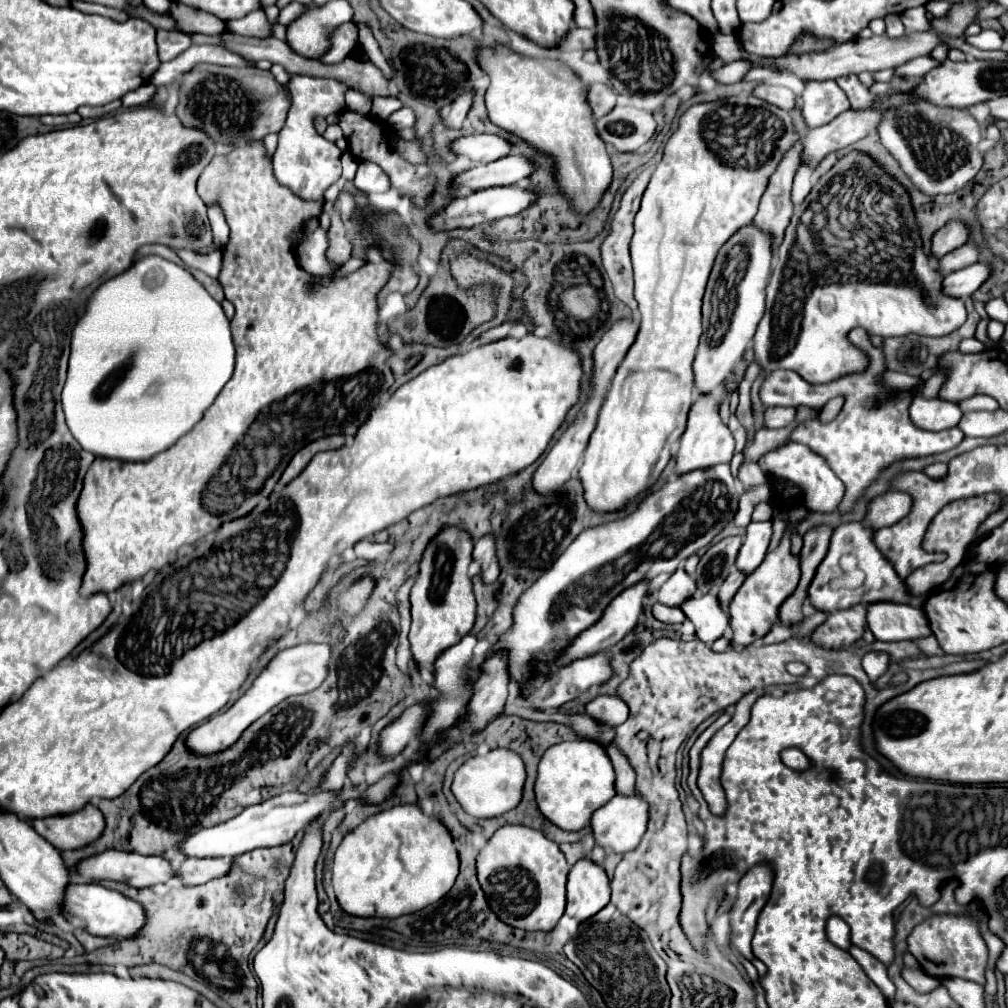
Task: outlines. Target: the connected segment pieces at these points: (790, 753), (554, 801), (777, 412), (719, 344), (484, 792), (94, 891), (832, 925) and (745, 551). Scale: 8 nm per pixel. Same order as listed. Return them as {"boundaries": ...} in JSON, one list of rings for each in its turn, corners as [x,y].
{"boundaries":[[[[787,748],[787,750],[783,750],[781,752],[781,760],[789,766],[789,768],[793,768],[793,770],[809,770],[811,768],[811,760],[801,752],[801,750],[797,750],[797,748]]],[[[595,740],[559,742],[543,754],[535,782],[539,810],[563,830],[581,830],[589,824],[593,810],[615,796],[615,768],[605,748]]],[[[767,408],[765,410],[765,426],[767,428],[781,428],[781,426],[787,426],[795,420],[795,408]]],[[[755,222],[739,228],[719,250],[709,284],[705,290],[703,298],[703,334],[701,334],[701,344],[697,348],[697,356],[693,362],[693,372],[695,372],[695,384],[701,394],[711,394],[717,390],[717,386],[731,374],[731,370],[741,362],[745,350],[751,346],[753,334],[757,330],[759,320],[765,314],[765,288],[769,284],[771,276],[771,256],[773,256],[773,234],[769,230],[763,230],[755,226]]],[[[497,748],[485,756],[473,756],[465,760],[455,772],[451,790],[467,814],[475,818],[493,818],[519,806],[523,798],[525,780],[527,780],[527,770],[523,758],[509,748]]],[[[69,884],[65,888],[61,914],[65,918],[79,918],[83,920],[89,934],[97,936],[115,936],[115,938],[133,938],[145,920],[143,910],[137,902],[125,898],[123,894],[109,890],[101,884]]],[[[831,916],[827,920],[827,938],[839,946],[841,950],[849,950],[851,948],[851,940],[849,940],[849,926],[837,918],[837,916]]],[[[767,520],[767,522],[751,522],[747,526],[745,542],[743,542],[743,546],[739,550],[739,556],[737,556],[737,568],[741,572],[751,574],[761,564],[761,560],[765,558],[771,534],[773,534],[771,520]]]]}

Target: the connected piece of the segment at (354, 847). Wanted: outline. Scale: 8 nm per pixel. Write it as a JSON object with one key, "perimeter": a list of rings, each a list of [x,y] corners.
{"perimeter":[[[397,804],[369,816],[363,824],[351,830],[339,844],[333,860],[333,888],[339,906],[353,916],[397,918],[417,912],[433,898],[443,898],[459,874],[459,854],[449,828],[433,816],[421,812],[417,804]]]}

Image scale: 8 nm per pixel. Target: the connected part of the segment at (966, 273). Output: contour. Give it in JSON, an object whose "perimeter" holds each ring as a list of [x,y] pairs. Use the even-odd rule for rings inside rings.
{"perimeter":[[[975,262],[963,270],[947,274],[943,278],[941,290],[945,296],[967,300],[985,282],[985,278],[989,278],[989,274],[991,274],[991,268],[987,264]]]}

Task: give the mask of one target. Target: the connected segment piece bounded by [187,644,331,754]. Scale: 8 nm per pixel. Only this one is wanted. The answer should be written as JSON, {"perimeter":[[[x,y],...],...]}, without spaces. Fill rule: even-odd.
{"perimeter":[[[299,644],[287,650],[281,650],[269,664],[267,668],[255,678],[253,686],[225,712],[209,718],[207,722],[203,722],[201,726],[197,726],[195,730],[189,732],[187,742],[191,750],[197,750],[197,754],[213,754],[217,750],[225,750],[227,746],[231,746],[233,742],[237,742],[237,738],[241,736],[241,732],[255,722],[259,716],[263,716],[267,710],[271,710],[275,704],[279,704],[281,700],[289,698],[289,696],[297,696],[297,694],[307,694],[311,690],[315,690],[327,676],[327,664],[329,664],[329,646],[327,644]]]}

